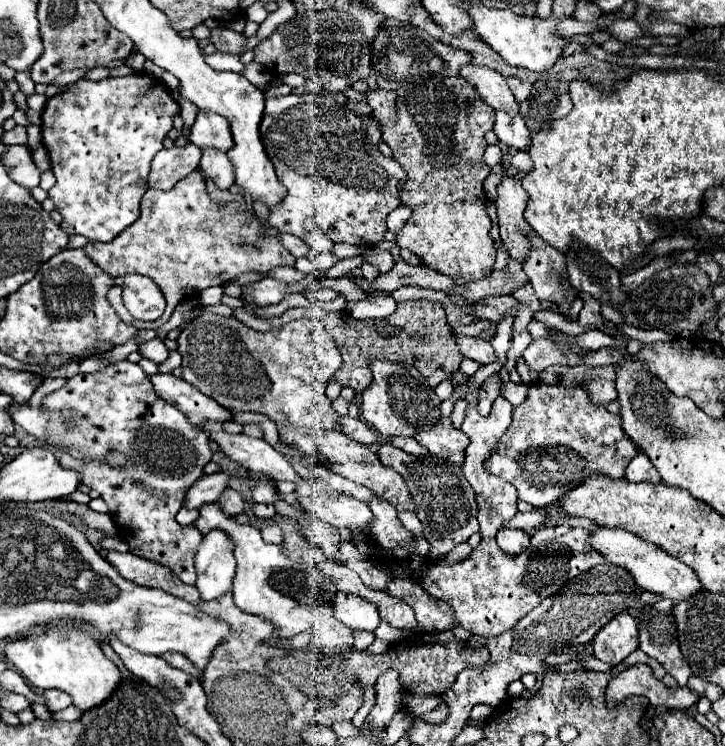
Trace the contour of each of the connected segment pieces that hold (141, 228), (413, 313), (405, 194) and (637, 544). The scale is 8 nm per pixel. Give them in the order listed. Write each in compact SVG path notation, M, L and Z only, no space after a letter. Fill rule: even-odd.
M201 171L189 173L169 191L147 189L141 199L141 217L133 225L129 225L109 243L91 241L83 249L91 261L95 261L111 277L143 273L161 289L167 309L157 321L151 323L131 317L131 313L123 307L123 289L119 285L113 285L107 293L107 299L111 299L111 305L119 317L137 329L157 329L165 325L179 301L185 297L195 297L211 285L223 287L227 283L239 283L237 279L247 273L265 275L277 265L295 265L295 257L281 245L277 237L267 235L259 219L249 211L247 203L231 201L219 205L211 201L209 193L205 191Z
M403 301L397 303L397 311L387 319L387 327L395 329L393 335L381 335L375 327L375 321L371 319L353 319L347 311L325 311L315 307L295 307L287 309L279 321L281 327L293 319L303 317L315 317L319 319L327 333L339 343L339 347L345 353L343 367L335 373L335 381L341 383L341 387L351 387L357 393L361 393L371 383L371 369L369 369L369 357L377 357L383 361L403 361L409 365L415 365L419 373L427 379L431 389L435 389L443 379L447 379L451 373L455 373L463 361L463 353L459 351L457 339L451 333L451 327L445 319L445 309L439 303L433 301Z
M429 77L429 79L421 79L417 83L407 83L407 85L401 85L397 89L397 117L395 121L379 121L379 127L381 127L381 133L383 133L383 141L391 147L393 151L393 157L401 163L401 167L407 171L407 181L403 185L403 191L401 191L401 205L405 207L411 207L413 209L413 215L409 217L409 221L397 231L397 247L401 249L409 249L413 251L427 267L439 271L439 273L445 273L449 277L455 277L455 275L463 275L465 279L481 279L485 277L489 271L493 271L493 263L495 263L495 245L493 245L493 239L489 237L489 231L491 231L491 219L485 211L485 203L487 203L487 197L483 193L483 181L485 177L489 175L489 167L485 167L485 161L483 161L483 151L485 151L485 133L489 129L493 129L493 123L495 123L495 111L491 107L487 107L487 103L481 99L481 95L477 93L477 89L467 83L463 77Z
M597 527L595 531L589 533L587 541L597 553L605 557L607 563L625 567L645 591L663 595L665 599L671 599L671 601L681 601L695 595L699 589L703 589L699 577L695 577L695 571L691 571L691 567L687 567L677 557L665 553L655 543L643 541L635 533L629 533L625 529L615 529L615 527Z

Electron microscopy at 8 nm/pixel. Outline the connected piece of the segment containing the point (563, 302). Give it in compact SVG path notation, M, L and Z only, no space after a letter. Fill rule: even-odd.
M535 231L525 233L525 237L531 243L531 251L523 261L523 269L531 279L535 295L541 301L559 305L559 311L565 313L571 301L575 299L567 297L567 289L563 289L563 285L569 285L567 279L561 275L565 255L547 245Z

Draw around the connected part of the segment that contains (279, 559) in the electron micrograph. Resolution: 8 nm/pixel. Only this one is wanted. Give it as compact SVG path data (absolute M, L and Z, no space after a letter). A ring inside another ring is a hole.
M207 503L199 507L199 517L193 523L203 535L213 529L225 531L233 543L233 553L237 559L237 571L233 579L233 599L235 605L259 617L269 619L281 631L281 639L291 639L307 629L313 629L311 649L325 655L339 655L353 649L351 629L331 617L331 597L337 593L333 581L313 565L289 559L279 545L265 543L259 529L251 525L239 525L233 515L227 515L217 503Z

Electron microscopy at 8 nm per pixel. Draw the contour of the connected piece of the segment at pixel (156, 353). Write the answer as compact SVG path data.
M155 337L155 339L151 339L151 341L141 341L141 343L139 343L139 353L141 353L143 357L155 361L157 365L161 365L161 363L167 359L167 355L169 355L167 347L163 345L163 341L161 341L159 337Z

